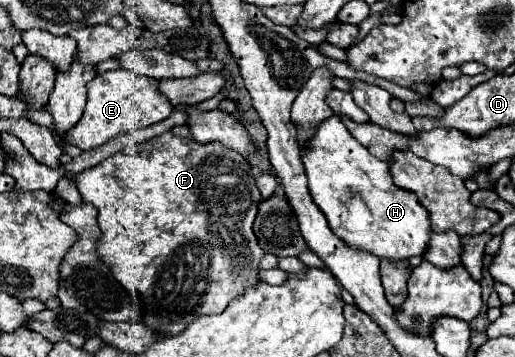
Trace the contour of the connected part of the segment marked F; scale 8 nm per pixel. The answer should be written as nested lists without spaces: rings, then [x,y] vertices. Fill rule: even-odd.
[[[164,132],[80,172],[76,188],[84,202],[98,208],[98,226],[102,232],[96,244],[98,256],[110,266],[112,276],[144,302],[142,318],[134,318],[134,324],[142,324],[158,336],[178,336],[198,316],[224,312],[228,302],[262,280],[260,260],[264,250],[252,232],[260,190],[248,160],[220,142],[198,146],[192,138]]]

